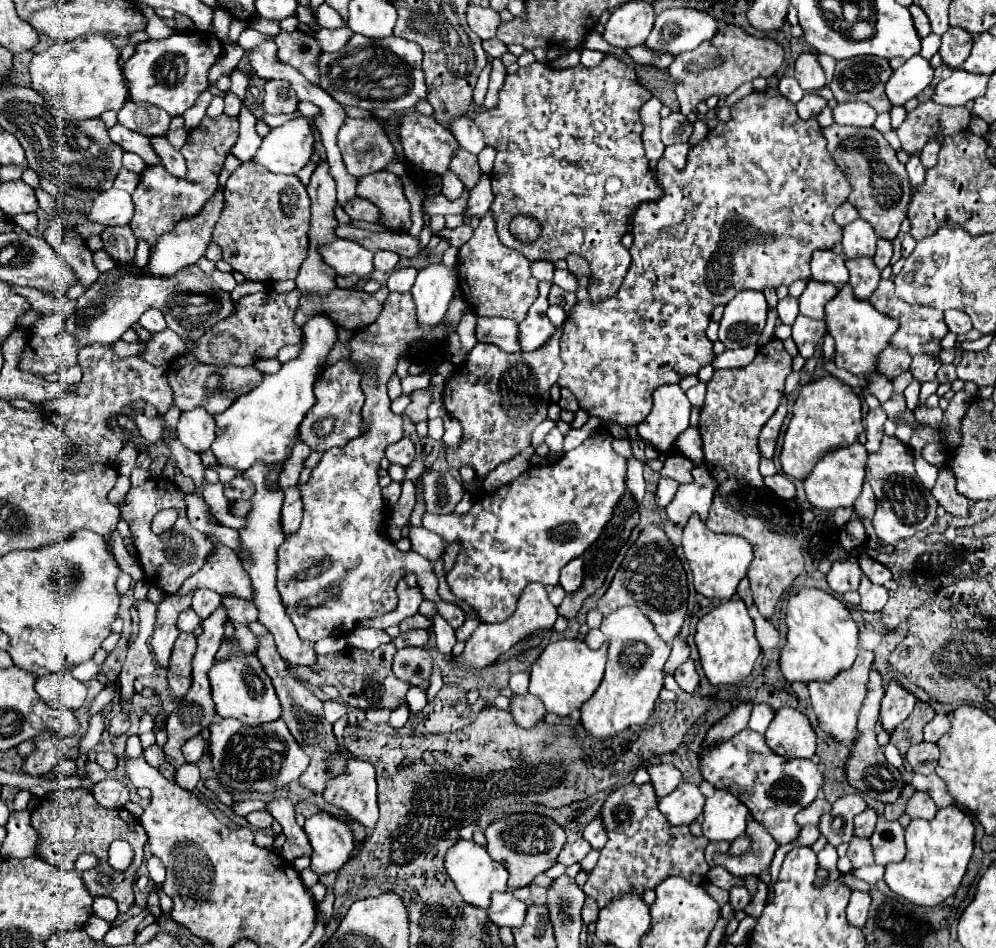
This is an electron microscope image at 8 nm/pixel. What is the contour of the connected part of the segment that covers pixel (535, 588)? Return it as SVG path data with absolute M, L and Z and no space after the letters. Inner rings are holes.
M530 583L520 599L518 599L518 609L514 611L512 617L508 617L506 621L502 623L480 623L478 629L470 635L470 639L466 641L466 649L460 653L460 655L452 655L446 663L450 667L458 667L458 669L464 669L466 673L478 673L490 665L494 665L498 661L500 655L504 655L506 651L510 651L520 639L528 637L530 633L538 631L538 629L552 629L554 627L554 621L558 617L558 611L556 607L548 601L548 593L544 589L544 585L540 583Z

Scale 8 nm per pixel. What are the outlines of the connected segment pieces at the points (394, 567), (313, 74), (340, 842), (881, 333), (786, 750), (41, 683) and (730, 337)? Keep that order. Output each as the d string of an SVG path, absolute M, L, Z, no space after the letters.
M390 293L378 319L356 331L350 339L350 361L362 377L360 387L366 397L362 417L368 427L360 437L348 441L348 445L324 451L310 481L302 487L302 525L278 547L276 587L286 607L286 615L294 623L300 639L318 641L332 635L344 637L362 619L394 611L398 605L396 583L408 573L416 575L424 599L438 603L438 615L442 615L454 629L464 623L464 611L438 597L438 579L432 563L416 551L400 551L380 533L388 519L388 507L382 497L382 487L378 485L378 469L384 449L402 437L402 417L392 413L392 401L388 397L388 381L396 375L398 361L408 355L414 357L416 353L434 357L438 353L438 343L422 341L422 335L432 333L436 327L444 327L446 337L454 335L468 311L470 307L464 297L456 297L450 301L448 313L438 325L420 325L412 293Z
M280 31L276 35L276 45L278 45L278 55L280 61L298 67L298 71L310 79L312 83L318 83L318 71L316 71L316 55L320 55L320 45L312 35L294 31L294 33L284 33Z
M324 811L308 817L304 831L314 849L312 865L300 872L304 886L309 889L320 881L324 873L338 871L348 861L354 849L354 839L350 827L344 821L338 821Z
M846 283L838 291L838 295L826 305L826 331L836 341L836 367L846 369L854 375L866 375L874 371L878 353L888 347L888 339L898 331L896 319L888 319L886 315L880 315L870 301L856 299L852 293L852 287Z
M784 707L776 711L776 717L766 731L766 743L782 757L810 759L816 751L816 733L802 711Z
M50 673L36 679L36 693L52 709L76 711L86 699L86 685L66 673Z
M740 291L740 295L736 295L724 309L718 339L728 349L758 345L766 325L766 313L768 303L762 291Z

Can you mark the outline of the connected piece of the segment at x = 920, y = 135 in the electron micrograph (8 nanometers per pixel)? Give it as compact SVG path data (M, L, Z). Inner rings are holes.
M928 101L910 111L896 133L906 153L920 153L930 139L966 131L970 127L970 119L972 113L968 107L948 107Z

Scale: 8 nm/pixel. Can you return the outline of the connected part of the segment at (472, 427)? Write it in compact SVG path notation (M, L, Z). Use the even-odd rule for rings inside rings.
M560 335L552 337L540 351L532 353L504 353L492 343L478 343L476 349L468 353L468 361L464 367L460 367L444 387L444 407L452 417L456 417L464 429L462 441L454 449L446 449L446 461L450 467L460 469L462 465L470 465L478 479L484 481L490 471L494 471L500 463L516 457L524 449L530 447L530 437L536 425L540 425L544 419L548 419L548 405L550 401L550 387L558 381L558 373L562 369L560 359Z

